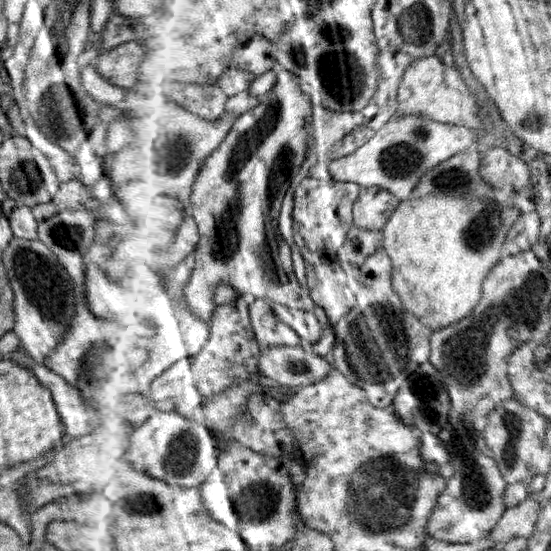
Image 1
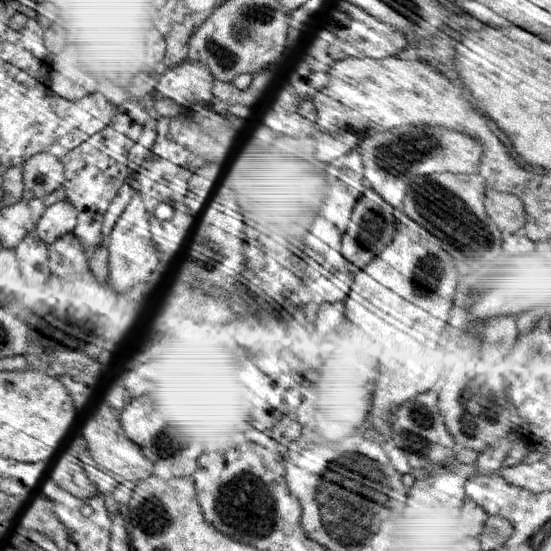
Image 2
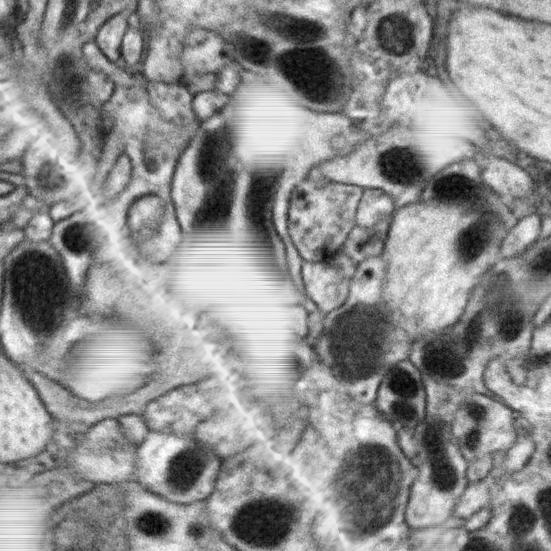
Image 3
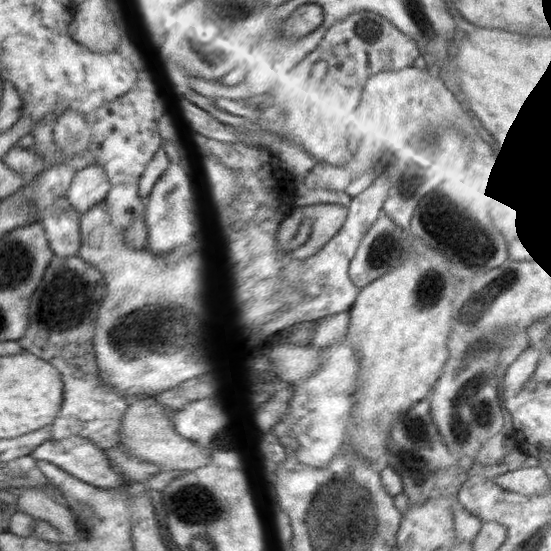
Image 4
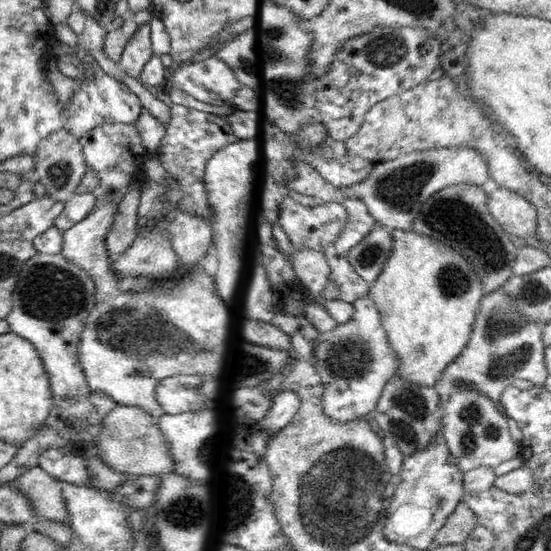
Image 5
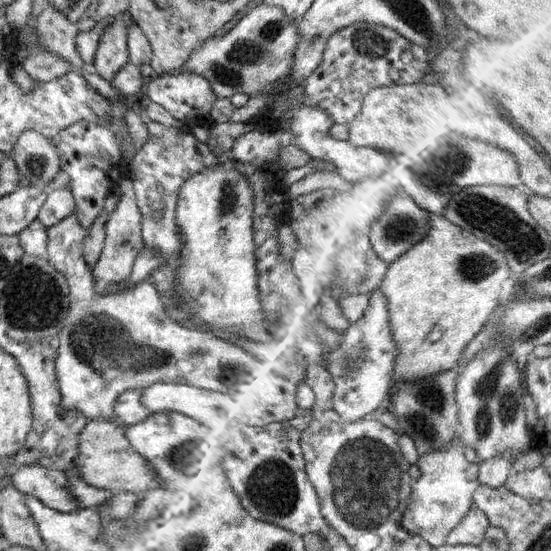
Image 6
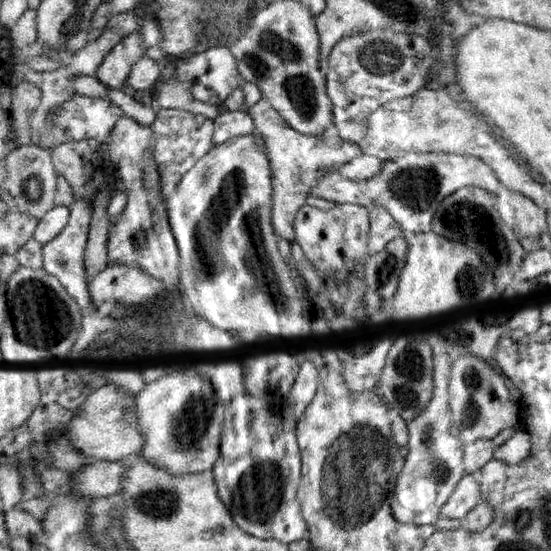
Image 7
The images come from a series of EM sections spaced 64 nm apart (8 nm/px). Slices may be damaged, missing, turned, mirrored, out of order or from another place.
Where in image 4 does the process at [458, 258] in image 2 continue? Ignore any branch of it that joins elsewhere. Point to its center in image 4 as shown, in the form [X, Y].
[456, 220]

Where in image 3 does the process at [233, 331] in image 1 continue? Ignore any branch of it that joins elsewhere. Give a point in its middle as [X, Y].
[177, 413]

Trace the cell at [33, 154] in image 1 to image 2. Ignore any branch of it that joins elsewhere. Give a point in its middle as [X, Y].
[42, 173]

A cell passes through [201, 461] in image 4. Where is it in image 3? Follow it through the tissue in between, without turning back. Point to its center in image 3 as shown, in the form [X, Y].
[105, 457]

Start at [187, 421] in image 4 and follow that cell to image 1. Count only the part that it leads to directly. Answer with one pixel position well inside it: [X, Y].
[182, 453]

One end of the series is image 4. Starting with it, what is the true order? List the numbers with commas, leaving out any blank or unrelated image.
4, 2, 6, 5, 7, 3, 1

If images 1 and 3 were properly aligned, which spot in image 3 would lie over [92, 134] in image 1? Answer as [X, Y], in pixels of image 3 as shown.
[93, 108]

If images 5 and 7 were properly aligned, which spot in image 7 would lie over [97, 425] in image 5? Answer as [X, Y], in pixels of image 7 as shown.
[78, 411]

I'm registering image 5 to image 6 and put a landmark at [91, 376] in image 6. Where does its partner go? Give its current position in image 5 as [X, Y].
[121, 361]

